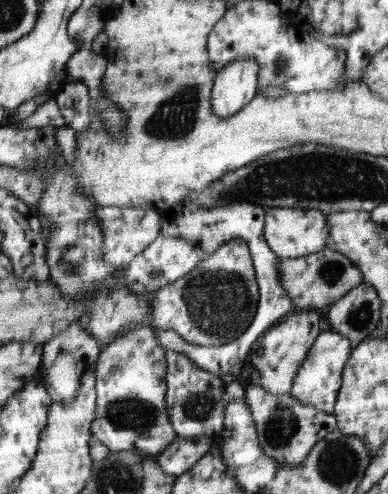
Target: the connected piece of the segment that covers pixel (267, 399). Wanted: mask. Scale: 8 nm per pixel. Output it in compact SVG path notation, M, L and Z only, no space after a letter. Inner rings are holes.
M251 385L245 390L246 405L250 407L252 421L256 425L257 438L268 457L276 459L278 463L288 465L290 469L300 467L305 463L308 452L318 441L324 441L326 435L337 430L337 417L313 406L302 405L298 398L291 393L274 395L268 393L261 385Z

